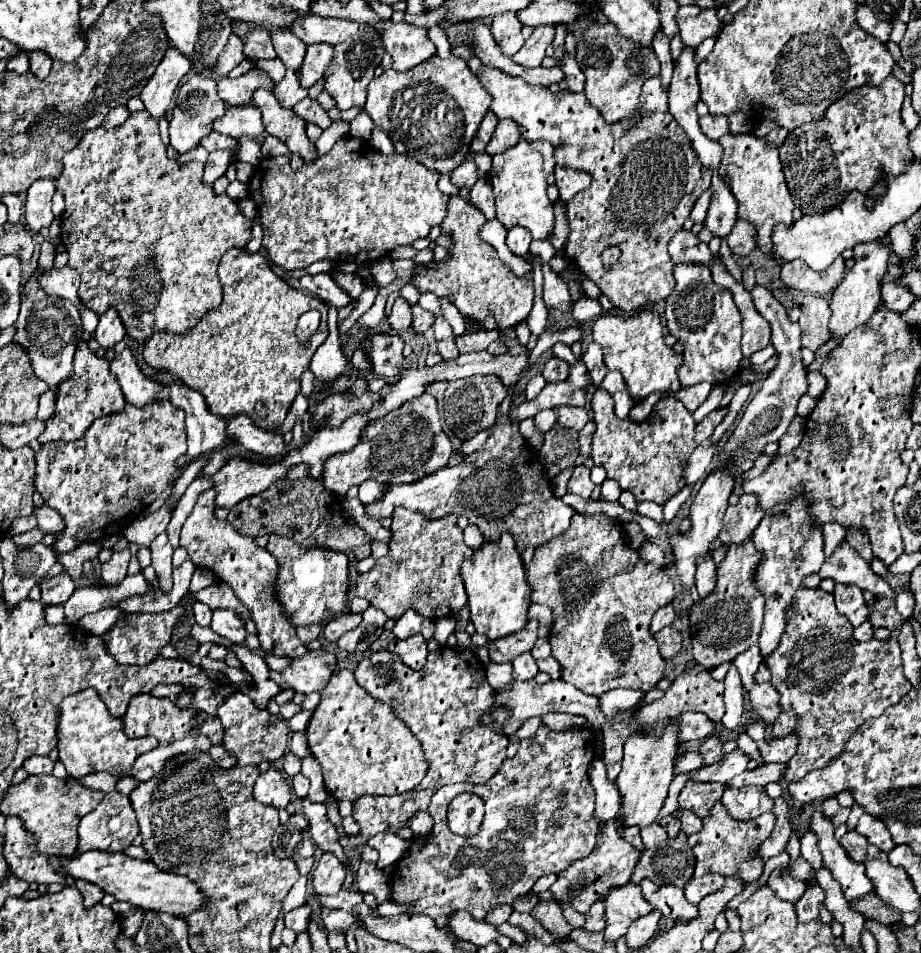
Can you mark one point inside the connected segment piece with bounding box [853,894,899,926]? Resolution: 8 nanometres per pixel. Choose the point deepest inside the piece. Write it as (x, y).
(871, 906)

